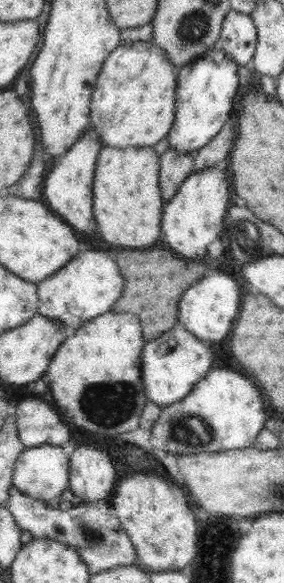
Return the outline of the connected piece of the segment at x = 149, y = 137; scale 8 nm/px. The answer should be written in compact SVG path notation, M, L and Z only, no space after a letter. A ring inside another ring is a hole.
M151 40L122 42L102 64L90 104L90 128L94 128L103 144L113 148L152 147L163 140L175 120L176 88L179 68L169 62L164 50Z

